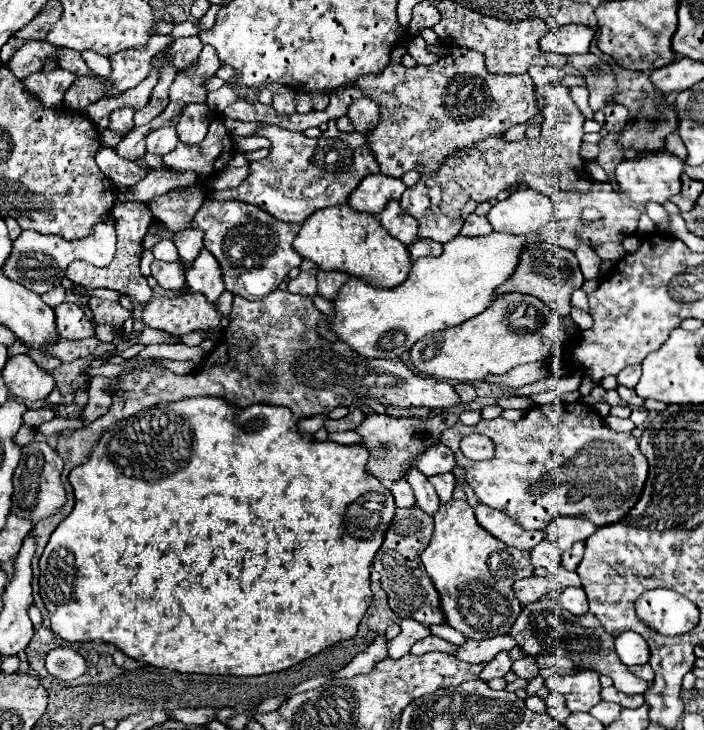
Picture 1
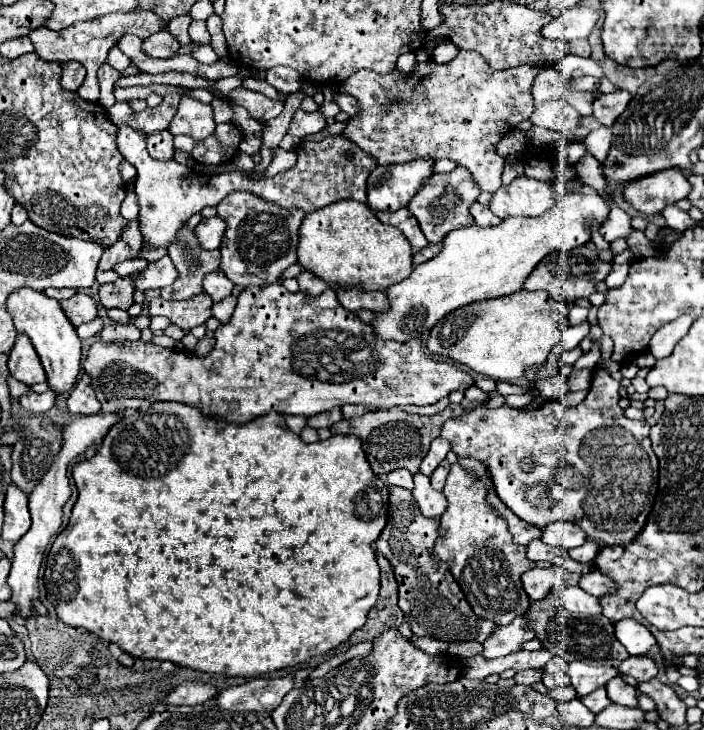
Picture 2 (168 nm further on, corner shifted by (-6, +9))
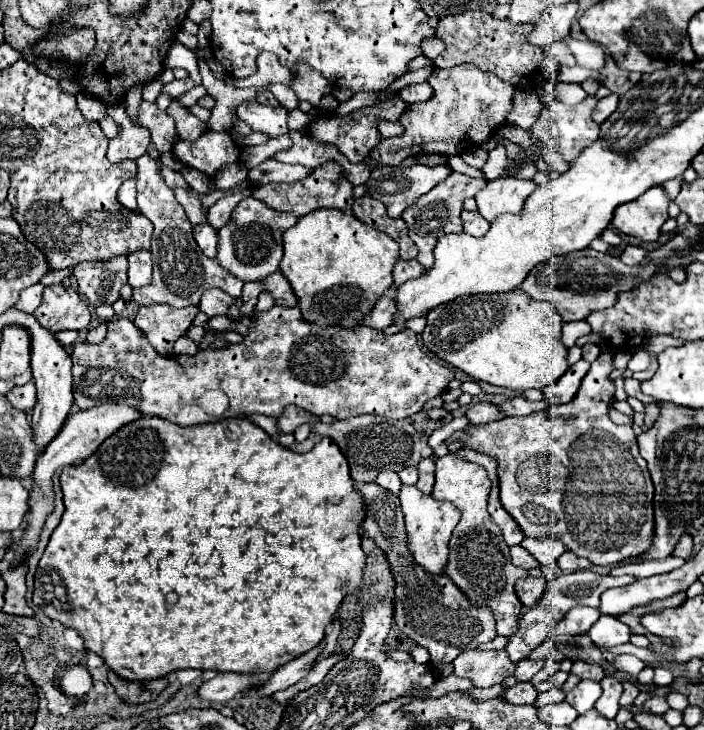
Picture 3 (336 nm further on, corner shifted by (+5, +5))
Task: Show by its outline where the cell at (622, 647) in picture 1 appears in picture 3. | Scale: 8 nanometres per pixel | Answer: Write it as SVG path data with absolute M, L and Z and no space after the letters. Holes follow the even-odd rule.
M600 615L600 619L590 627L588 637L594 645L598 647L614 647L620 643L628 643L630 639L630 629L628 625L620 623L620 619L610 617L610 615Z

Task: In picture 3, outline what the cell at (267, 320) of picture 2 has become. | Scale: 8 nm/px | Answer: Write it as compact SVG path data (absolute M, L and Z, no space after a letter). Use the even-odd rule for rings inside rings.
M274 305L270 311L256 311L252 315L254 319L254 329L250 329L250 333L244 337L244 341L240 345L230 345L226 349L206 349L206 351L200 351L192 357L188 355L178 355L178 357L162 357L156 353L156 349L148 343L148 339L140 337L144 335L130 319L126 317L120 317L120 319L114 319L114 321L108 321L108 333L104 337L102 343L98 345L92 345L92 343L74 343L74 349L70 353L70 359L72 359L72 377L74 377L74 403L78 409L90 409L94 405L102 405L102 403L126 403L130 407L136 407L138 411L142 411L144 415L156 415L156 417L162 417L162 419L168 419L176 425L182 425L182 427L188 427L188 425L198 425L198 423L212 423L212 421L222 421L222 419L228 419L228 417L240 417L240 415L246 415L246 413L260 413L260 415L268 415L268 417L276 417L282 413L282 409L286 405L298 405L302 407L304 411L312 413L312 415L322 415L322 413L330 413L334 419L348 419L348 417L354 417L354 415L362 415L362 413L374 413L374 415L382 415L382 417L388 417L388 419L404 419L408 415L414 415L416 411L420 411L424 407L424 403L432 397L438 397L442 395L446 389L448 389L448 383L454 379L454 371L452 367L444 365L444 363L438 363L434 359L430 359L420 347L418 347L418 339L416 339L416 333L410 331L410 329L404 329L400 333L394 333L394 335L384 335L384 331L376 331L372 327L358 327L354 331L348 331L348 329L342 329L342 327L318 327L318 325L312 325L312 323L306 323L302 317L300 317L300 309L298 307L280 307L280 305Z

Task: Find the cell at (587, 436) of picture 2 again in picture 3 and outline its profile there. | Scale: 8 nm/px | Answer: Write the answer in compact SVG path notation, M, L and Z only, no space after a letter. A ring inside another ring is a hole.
M602 351L598 355L596 361L592 361L592 367L590 371L586 373L582 385L580 385L580 391L576 393L576 397L566 403L566 405L558 405L556 407L556 419L552 419L548 415L548 411L536 411L532 415L526 415L526 417L504 417L500 421L492 421L492 423L486 423L486 425L470 425L468 431L456 431L448 443L460 439L464 441L464 447L470 447L470 449L476 449L476 451L482 451L482 453L488 453L492 455L496 461L498 461L498 477L500 477L500 499L502 499L502 505L504 509L514 517L514 521L520 525L520 529L524 531L526 537L554 537L554 539L560 539L564 541L566 549L572 551L574 555L578 557L586 557L590 563L594 565L614 565L622 559L628 559L628 557L636 557L636 555L642 555L650 545L652 545L652 539L654 539L654 503L652 503L652 497L654 497L654 487L652 487L652 479L650 479L650 473L646 469L646 461L638 455L638 445L636 445L636 437L634 437L634 431L628 429L626 425L616 425L610 421L610 415L608 415L608 405L612 403L614 399L614 383L610 381L610 373L614 369L612 365L612 357L614 357L614 351ZM584 427L616 427L612 429L610 433L604 433L600 435L598 429L592 429L592 431L586 431L584 433Z

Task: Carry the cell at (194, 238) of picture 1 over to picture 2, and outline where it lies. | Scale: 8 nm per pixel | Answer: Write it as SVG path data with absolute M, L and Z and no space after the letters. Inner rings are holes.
M219 217L201 219L201 223L195 227L195 237L199 239L199 245L203 249L217 249L221 245L225 233L225 223Z

